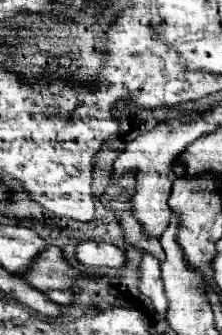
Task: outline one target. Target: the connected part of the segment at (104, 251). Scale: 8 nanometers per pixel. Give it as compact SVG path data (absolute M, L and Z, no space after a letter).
M84 241L76 249L76 257L86 267L122 267L126 265L126 255L122 249L110 243L98 241Z

